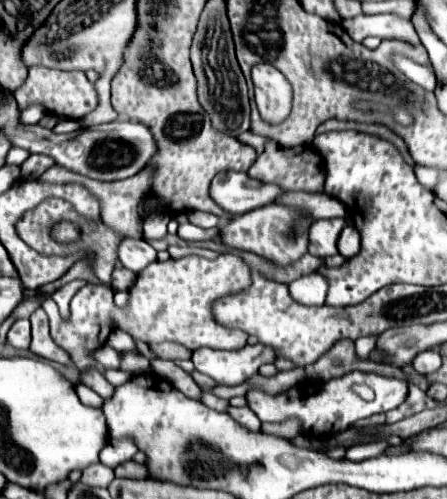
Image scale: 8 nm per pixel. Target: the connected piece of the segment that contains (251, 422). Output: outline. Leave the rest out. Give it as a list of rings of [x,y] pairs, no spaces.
[[[229,408],[229,416],[239,422],[241,426],[245,426],[247,430],[253,430],[253,432],[261,432],[261,420],[253,414],[251,408]]]

